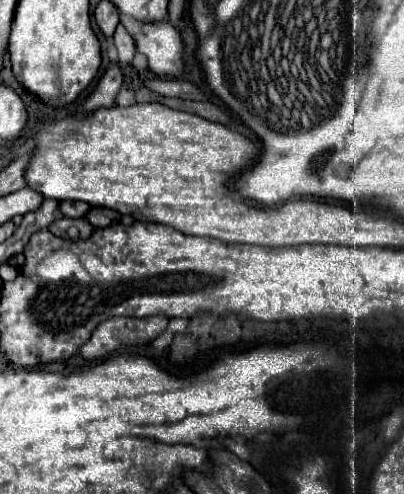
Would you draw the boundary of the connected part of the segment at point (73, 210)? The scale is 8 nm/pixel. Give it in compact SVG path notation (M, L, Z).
M60 201L60 211L64 217L80 219L80 217L86 217L86 213L90 211L90 205L80 201Z

